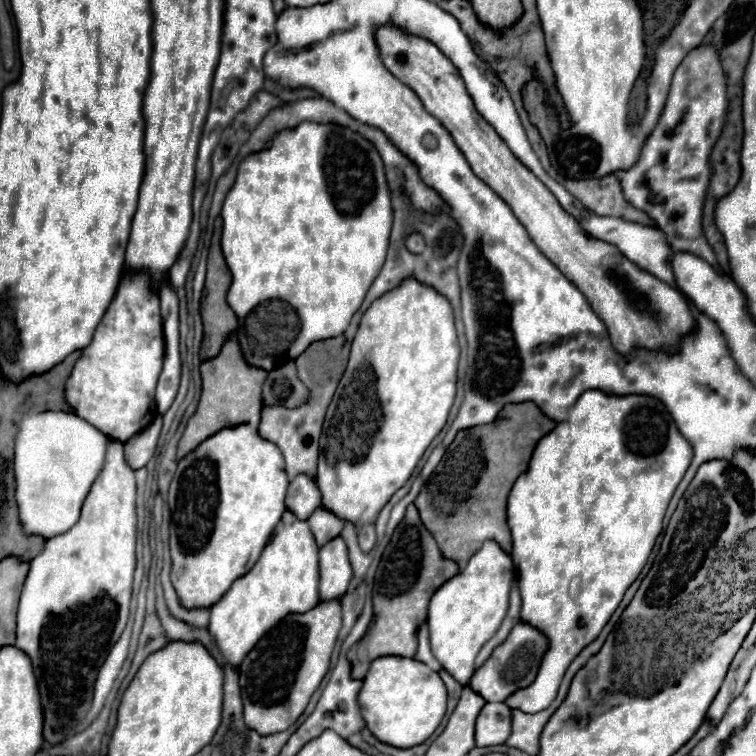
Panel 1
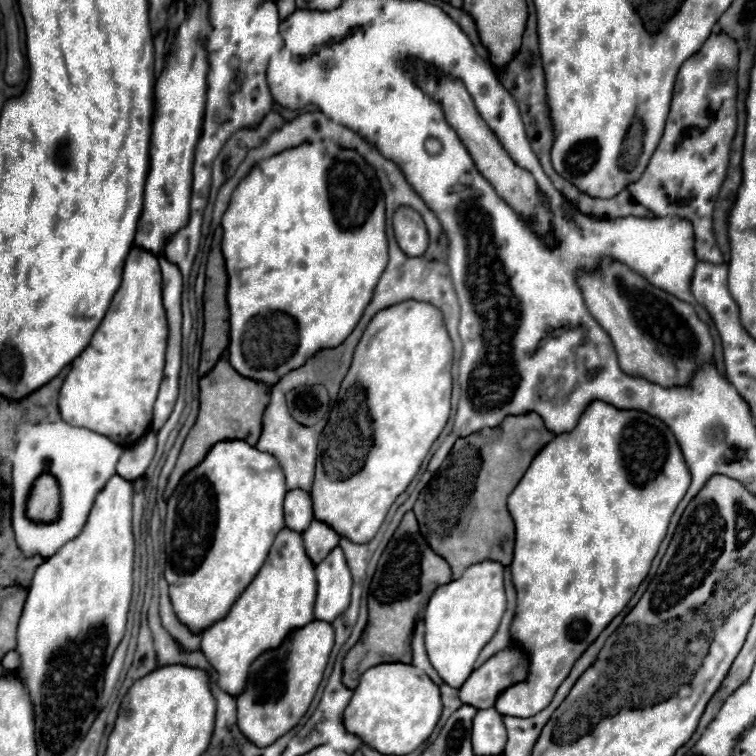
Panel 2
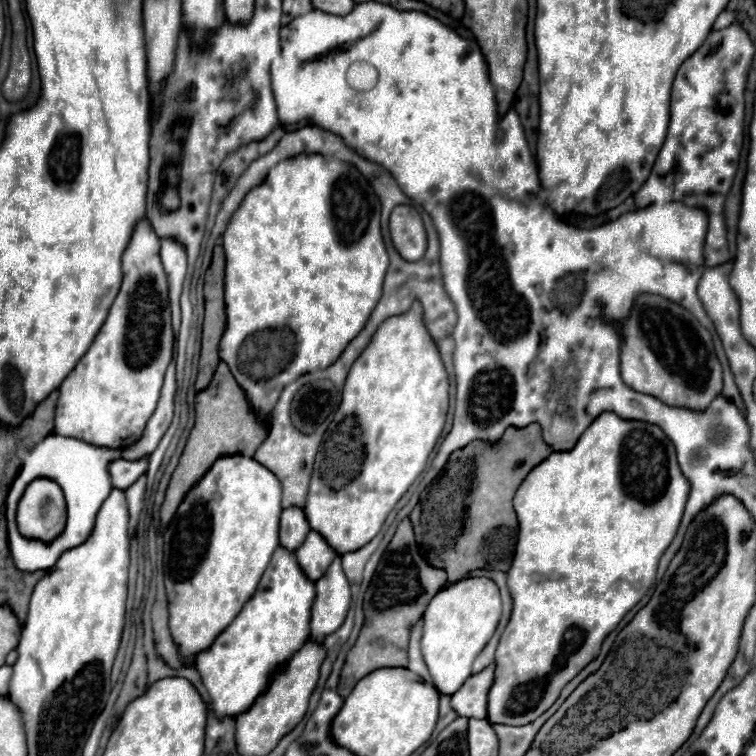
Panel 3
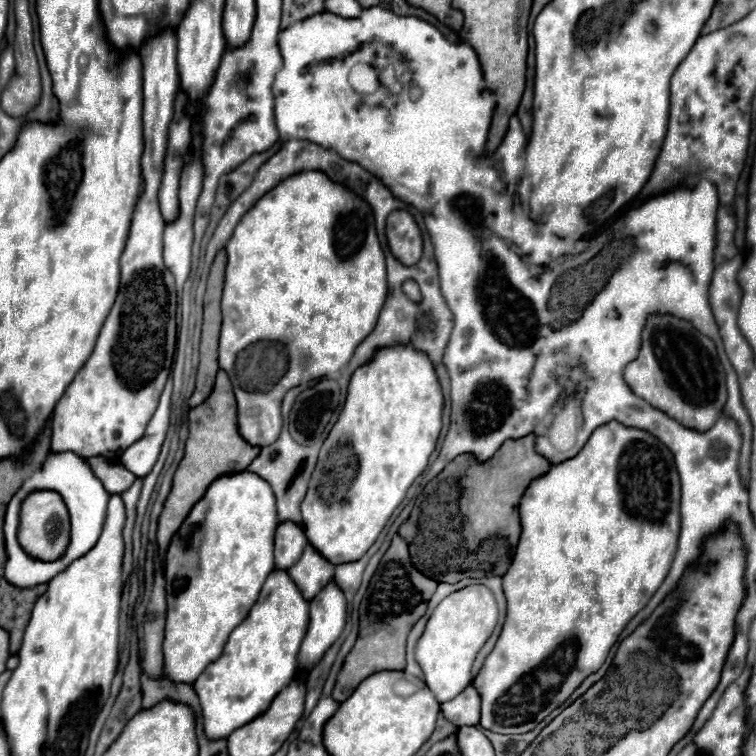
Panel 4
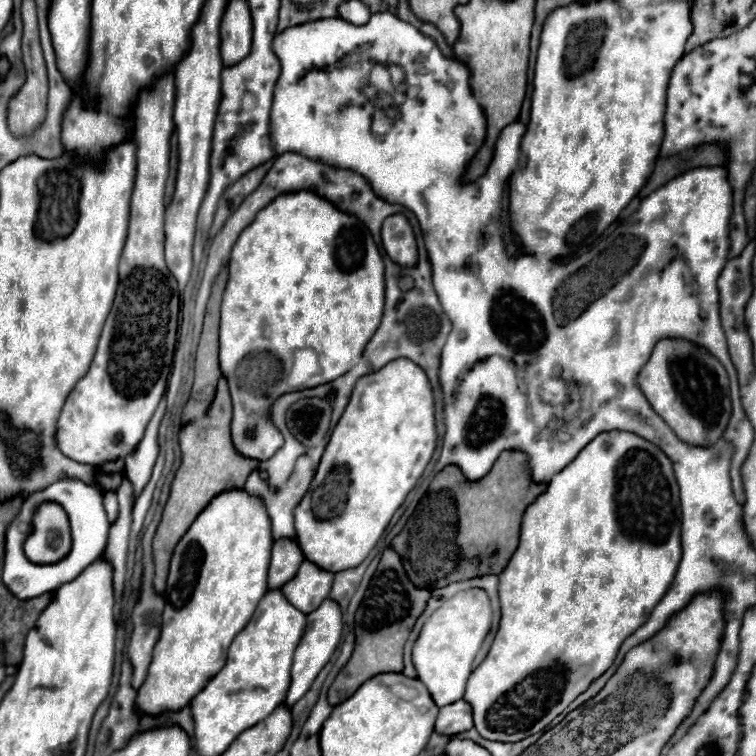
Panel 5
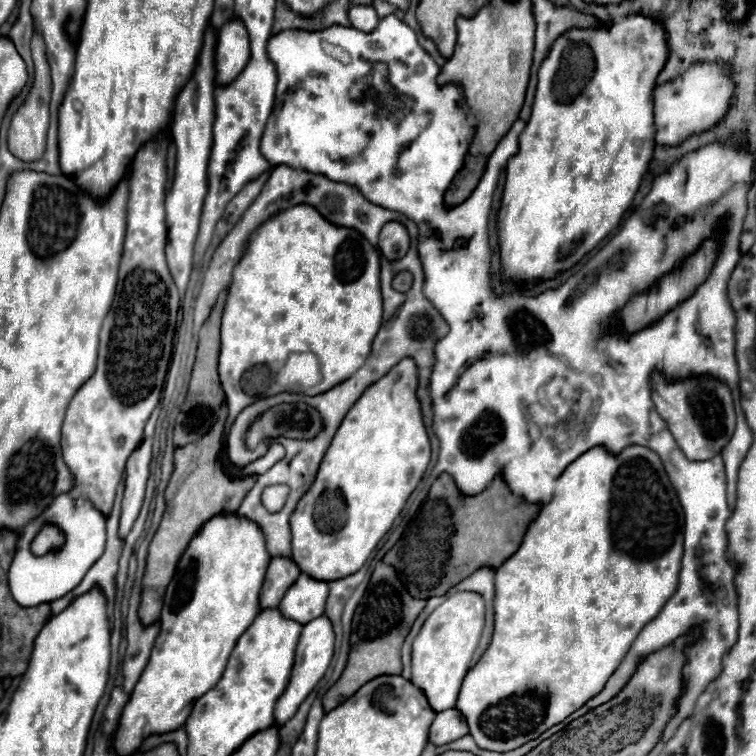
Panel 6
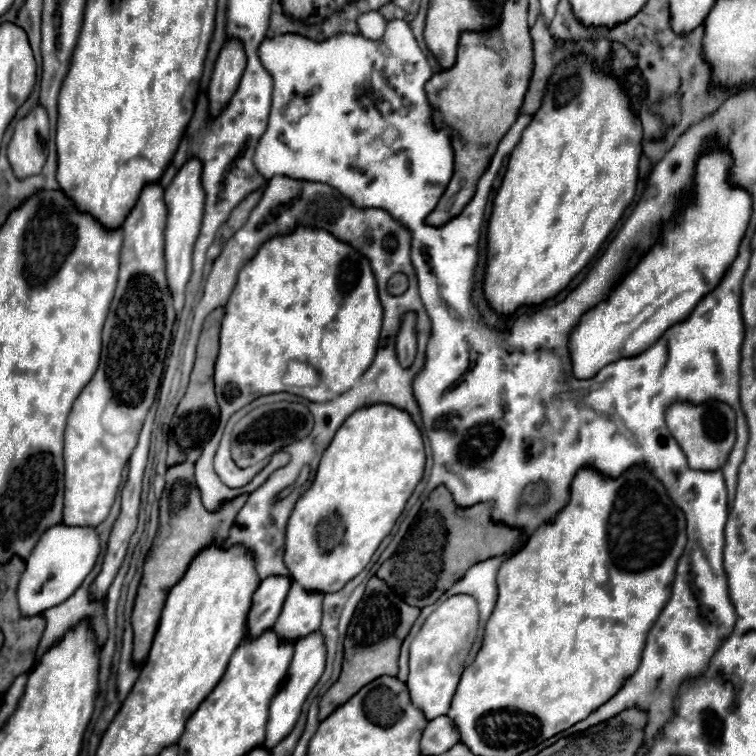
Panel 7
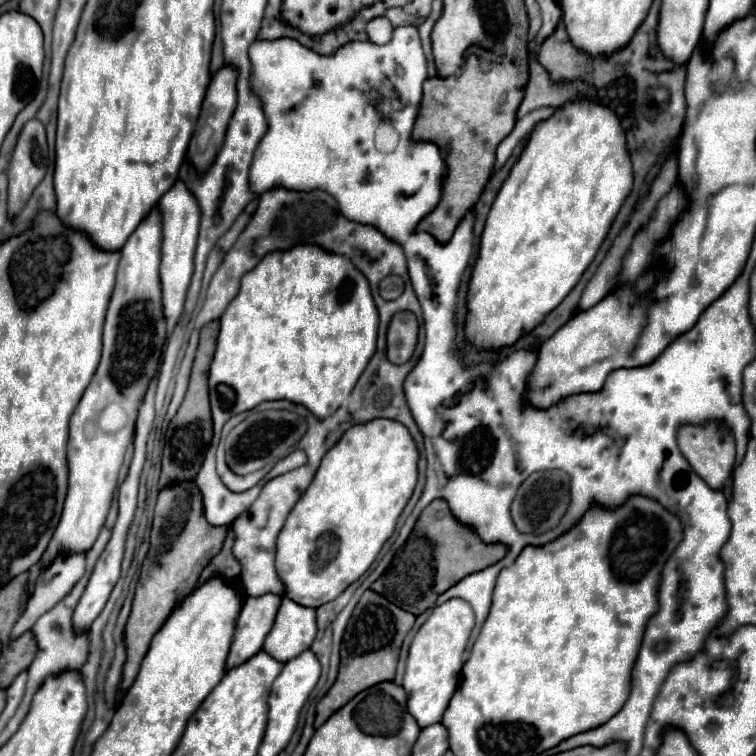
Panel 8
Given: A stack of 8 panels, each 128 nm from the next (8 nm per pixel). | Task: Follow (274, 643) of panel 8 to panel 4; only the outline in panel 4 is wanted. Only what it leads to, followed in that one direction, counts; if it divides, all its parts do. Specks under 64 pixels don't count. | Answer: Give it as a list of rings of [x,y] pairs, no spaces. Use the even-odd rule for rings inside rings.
[[[306,544],[300,560],[294,564],[294,568],[290,568],[290,576],[294,576],[302,592],[306,592],[306,600],[312,600],[334,576],[334,564],[324,560],[316,548]]]

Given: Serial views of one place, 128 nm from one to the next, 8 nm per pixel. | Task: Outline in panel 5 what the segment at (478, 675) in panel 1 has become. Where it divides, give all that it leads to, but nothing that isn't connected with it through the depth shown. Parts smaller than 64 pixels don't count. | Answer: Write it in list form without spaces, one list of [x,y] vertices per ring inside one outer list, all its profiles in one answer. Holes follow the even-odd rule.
[[[456,700],[454,704],[442,706],[438,712],[438,720],[434,724],[434,730],[440,734],[460,734],[474,726],[472,718],[472,706],[466,700]]]

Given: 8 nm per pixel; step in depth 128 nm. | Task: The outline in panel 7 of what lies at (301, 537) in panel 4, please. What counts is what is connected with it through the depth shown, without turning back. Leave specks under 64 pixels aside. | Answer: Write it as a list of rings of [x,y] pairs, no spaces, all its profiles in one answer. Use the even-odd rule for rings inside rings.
[[[268,576],[266,580],[260,582],[258,590],[252,596],[252,608],[248,612],[246,636],[256,638],[266,628],[274,626],[274,622],[282,610],[284,598],[290,590],[290,584],[292,584],[292,580],[286,576]]]

